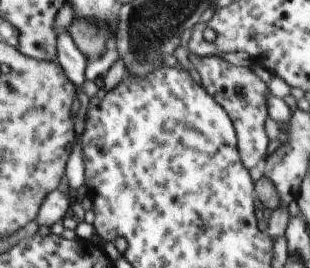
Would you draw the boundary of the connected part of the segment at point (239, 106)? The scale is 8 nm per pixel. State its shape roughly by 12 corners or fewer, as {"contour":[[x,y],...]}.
{"contour":[[188,56],[233,120],[240,160],[260,167],[265,86],[249,67]]}

